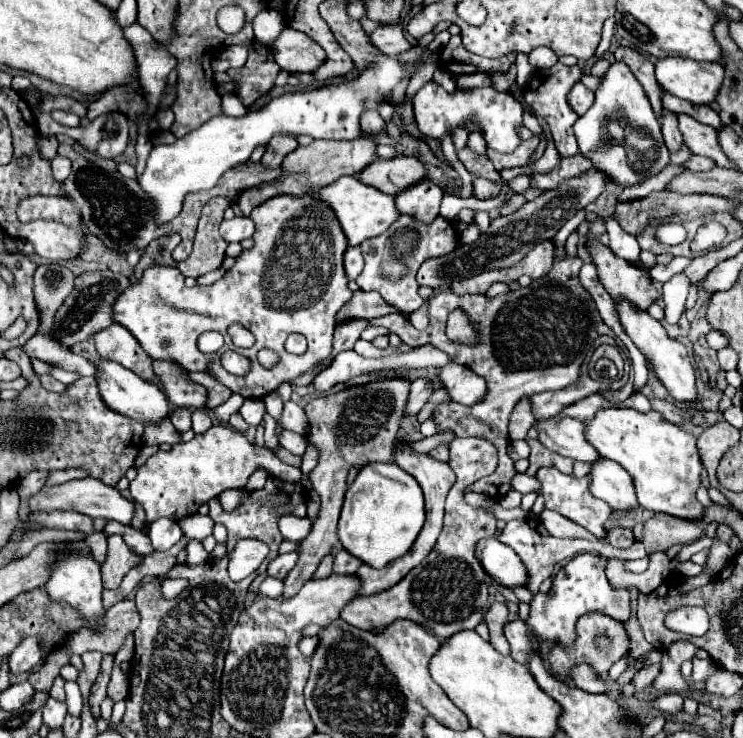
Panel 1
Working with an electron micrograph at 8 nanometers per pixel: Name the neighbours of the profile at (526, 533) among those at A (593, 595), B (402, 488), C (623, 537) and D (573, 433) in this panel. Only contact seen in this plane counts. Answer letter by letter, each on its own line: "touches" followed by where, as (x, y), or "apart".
A: touches (588, 552)
B: apart
C: touches (619, 547)
D: apart

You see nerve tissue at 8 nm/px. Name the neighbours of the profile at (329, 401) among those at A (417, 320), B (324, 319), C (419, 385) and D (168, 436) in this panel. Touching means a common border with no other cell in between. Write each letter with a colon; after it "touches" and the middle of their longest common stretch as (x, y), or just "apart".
A: apart
B: apart
C: touches (406, 400)
D: apart

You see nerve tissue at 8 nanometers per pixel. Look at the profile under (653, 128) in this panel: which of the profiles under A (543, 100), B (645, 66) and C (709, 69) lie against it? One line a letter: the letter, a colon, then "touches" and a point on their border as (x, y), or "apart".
A: touches (575, 135)
B: touches (641, 86)
C: apart

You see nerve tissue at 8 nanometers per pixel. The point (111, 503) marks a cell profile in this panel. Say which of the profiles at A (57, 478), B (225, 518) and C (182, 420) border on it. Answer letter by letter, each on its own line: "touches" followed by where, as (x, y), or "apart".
A: touches (67, 481)
B: apart
C: apart

